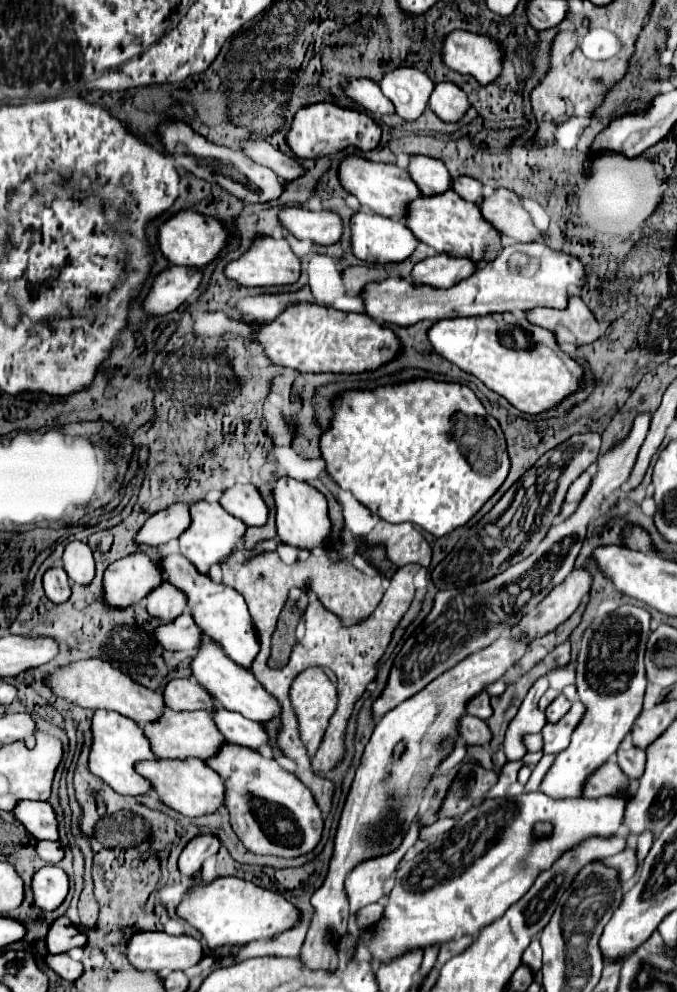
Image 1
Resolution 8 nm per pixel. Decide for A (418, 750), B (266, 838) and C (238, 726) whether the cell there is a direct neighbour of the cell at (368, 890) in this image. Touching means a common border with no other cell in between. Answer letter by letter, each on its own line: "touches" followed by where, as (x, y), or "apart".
A: touches (351, 871)
B: apart
C: apart

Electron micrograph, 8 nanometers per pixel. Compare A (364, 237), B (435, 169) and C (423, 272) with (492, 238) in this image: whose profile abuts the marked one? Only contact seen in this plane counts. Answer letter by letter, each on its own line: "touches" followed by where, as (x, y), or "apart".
A: touches (410, 230)
B: touches (436, 194)
C: touches (459, 257)

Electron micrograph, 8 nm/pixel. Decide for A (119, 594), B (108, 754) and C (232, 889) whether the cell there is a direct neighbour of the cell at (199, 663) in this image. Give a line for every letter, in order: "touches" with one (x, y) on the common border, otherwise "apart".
A: apart
B: apart
C: apart

